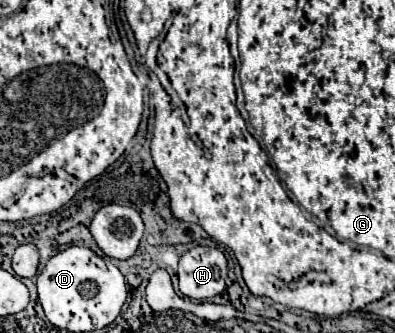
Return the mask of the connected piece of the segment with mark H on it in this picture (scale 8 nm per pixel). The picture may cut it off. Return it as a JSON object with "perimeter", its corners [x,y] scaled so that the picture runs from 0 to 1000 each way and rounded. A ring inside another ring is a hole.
{"perimeter":[[[481,745],[451,793],[456,877],[486,901],[522,901],[562,883],[572,865],[572,829],[577,787],[552,745]]]}

